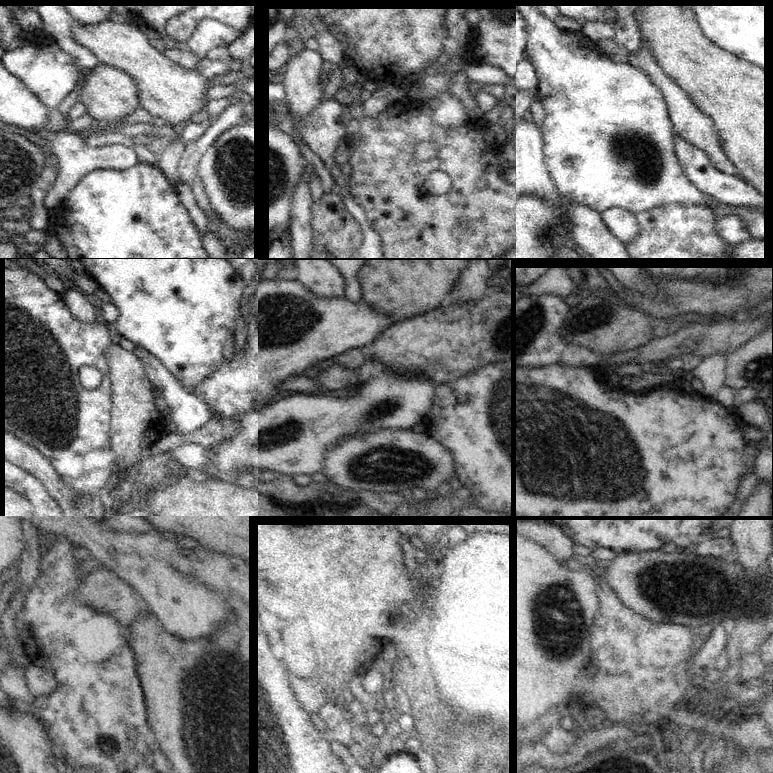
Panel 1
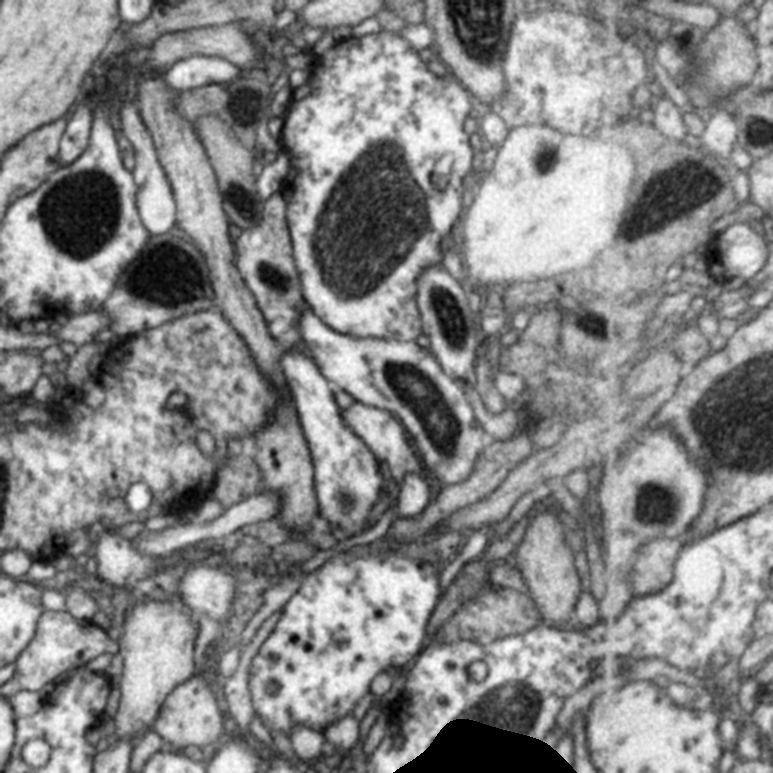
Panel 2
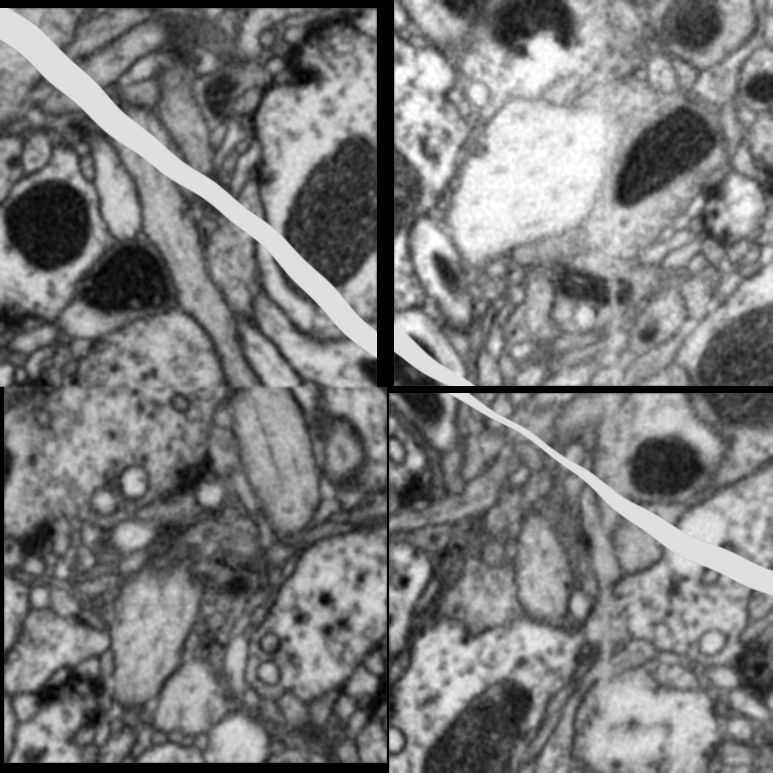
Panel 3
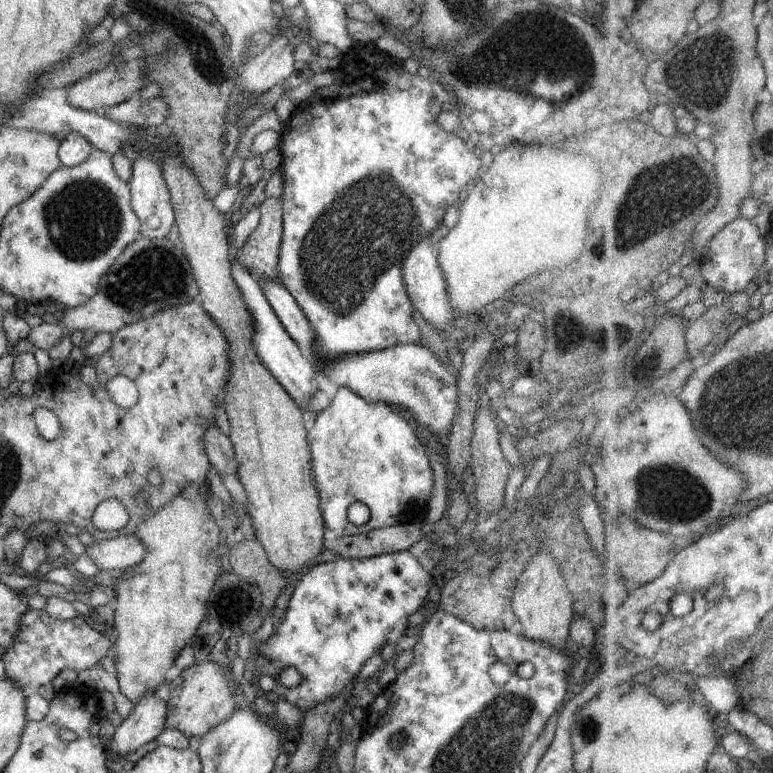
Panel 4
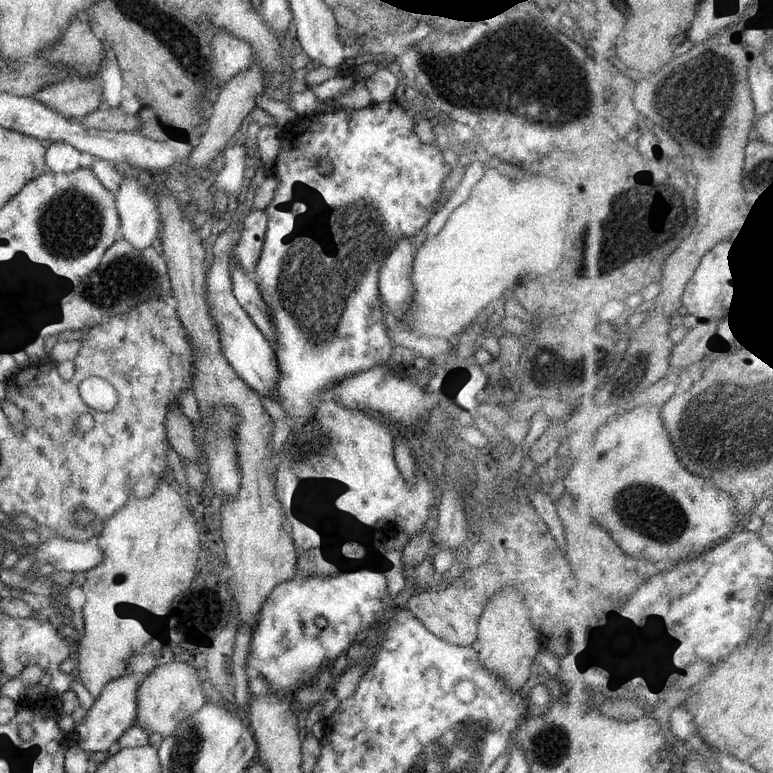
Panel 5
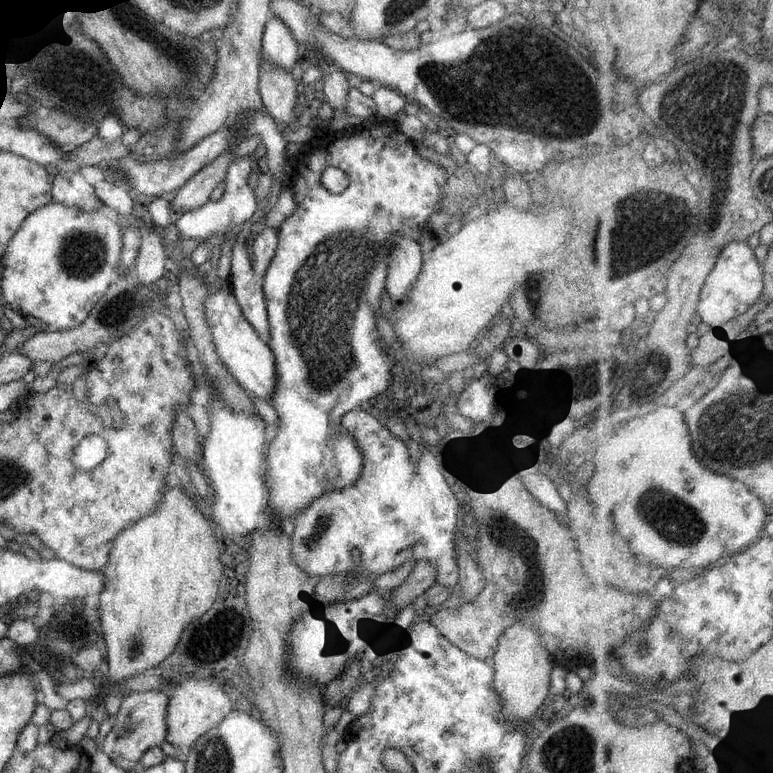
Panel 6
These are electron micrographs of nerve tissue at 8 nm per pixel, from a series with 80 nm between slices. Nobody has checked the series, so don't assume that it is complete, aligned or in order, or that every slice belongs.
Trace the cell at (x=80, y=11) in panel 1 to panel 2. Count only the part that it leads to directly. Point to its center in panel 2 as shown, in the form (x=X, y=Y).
(x=110, y=767)

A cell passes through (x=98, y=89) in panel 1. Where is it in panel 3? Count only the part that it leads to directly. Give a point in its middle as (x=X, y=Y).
(x=191, y=701)

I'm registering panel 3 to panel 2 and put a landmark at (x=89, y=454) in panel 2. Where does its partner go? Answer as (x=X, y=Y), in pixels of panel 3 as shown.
(x=82, y=441)

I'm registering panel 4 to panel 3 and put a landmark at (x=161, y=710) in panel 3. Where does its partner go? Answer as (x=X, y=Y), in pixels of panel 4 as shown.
(x=165, y=716)

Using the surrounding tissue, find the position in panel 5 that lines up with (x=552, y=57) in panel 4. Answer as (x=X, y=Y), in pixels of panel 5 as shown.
(x=542, y=76)

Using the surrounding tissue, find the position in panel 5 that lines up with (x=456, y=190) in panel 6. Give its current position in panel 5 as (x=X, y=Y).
(x=447, y=177)

